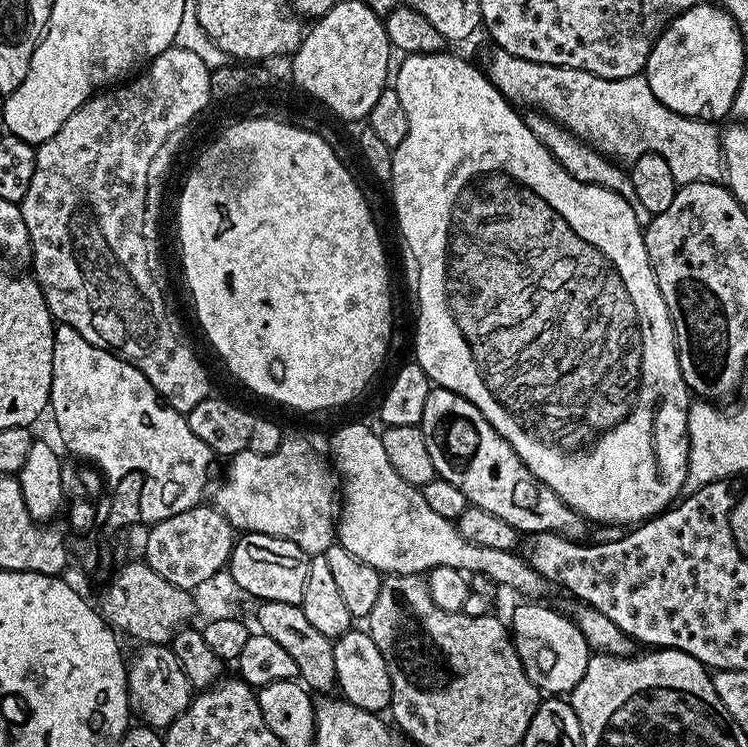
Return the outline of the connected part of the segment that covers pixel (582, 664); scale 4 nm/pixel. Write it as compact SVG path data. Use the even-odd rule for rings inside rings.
M516 612L510 619L510 631L524 673L544 694L568 694L586 674L590 649L576 621L560 612Z

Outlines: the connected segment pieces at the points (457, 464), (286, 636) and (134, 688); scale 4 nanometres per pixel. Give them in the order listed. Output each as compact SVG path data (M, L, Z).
M433 387L418 426L426 438L437 477L458 486L471 507L490 510L490 514L502 518L502 522L510 522L520 534L554 532L569 538L583 537L580 535L586 527L584 517L566 506L550 486L530 474L522 458L514 454L510 442L482 418L482 410L474 402L466 402L466 398L445 388Z
M265 600L255 606L257 607L256 624L260 627L257 629L263 635L274 638L274 642L278 642L278 646L282 646L282 650L286 650L286 654L290 654L290 658L294 658L294 662L300 671L299 679L313 693L331 693L328 691L333 691L336 688L336 671L334 670L334 654L332 653L333 641L324 636L322 630L310 626L310 622L299 604Z
M144 644L141 649L141 652L126 664L128 706L131 715L140 719L137 721L143 722L149 728L164 730L188 709L194 689L169 647L163 644Z

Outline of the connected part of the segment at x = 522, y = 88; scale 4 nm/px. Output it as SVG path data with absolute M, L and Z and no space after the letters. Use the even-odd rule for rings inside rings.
M491 42L480 45L476 56L475 59L479 67L483 69L488 76L488 80L504 97L514 104L524 102L540 108L552 119L564 124L571 131L567 132L562 125L555 124L550 117L543 116L540 112L525 111L523 113L526 126L530 126L534 138L538 138L538 142L542 142L542 146L546 146L546 150L550 150L553 158L558 160L569 174L578 178L578 182L597 184L622 198L626 198L626 202L630 202L630 210L634 210L634 218L638 218L638 222L642 226L647 225L650 214L646 210L646 206L642 206L638 194L634 194L631 175L625 169L623 172L614 161L607 160L603 154L622 162L624 167L630 168L642 154L658 153L660 157L666 158L669 163L669 169L673 173L677 187L689 185L690 182L696 181L721 183L725 177L719 127L711 121L695 120L689 116L678 115L676 111L663 106L662 102L658 102L658 98L654 96L647 75L643 73L631 75L628 78L606 79L600 75L590 74L589 71L578 70L576 67L558 67L550 66L548 63L530 62L529 59L518 58ZM575 134L594 144L603 154L598 149L591 148L586 141L579 140Z

